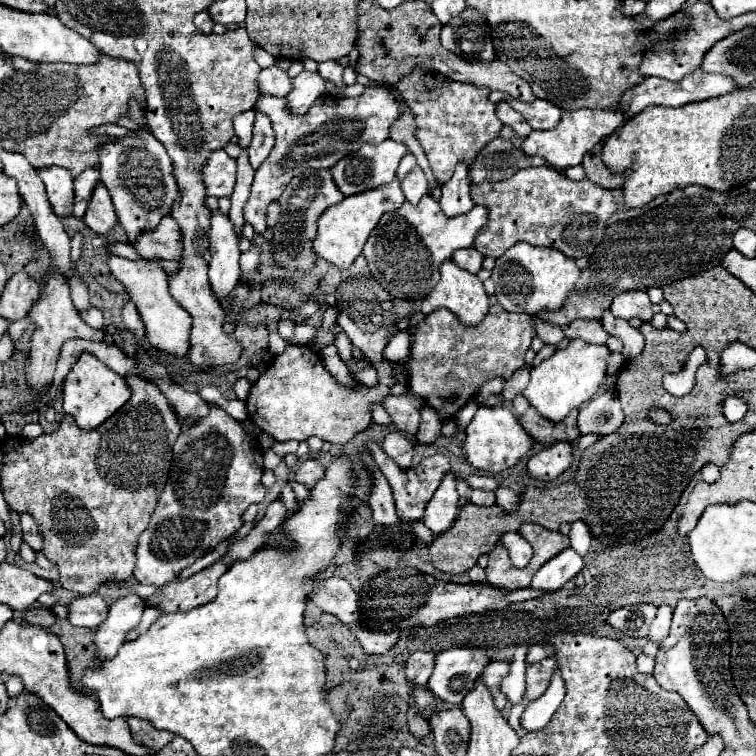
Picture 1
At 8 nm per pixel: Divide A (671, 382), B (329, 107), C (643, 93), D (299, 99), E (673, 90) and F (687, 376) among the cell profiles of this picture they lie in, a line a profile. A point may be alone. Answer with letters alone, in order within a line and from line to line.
A F
B
C E
D

